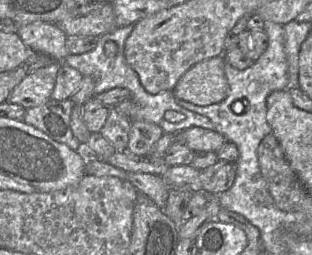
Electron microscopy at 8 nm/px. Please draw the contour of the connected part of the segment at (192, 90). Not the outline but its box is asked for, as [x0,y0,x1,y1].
[172,55,229,106]

